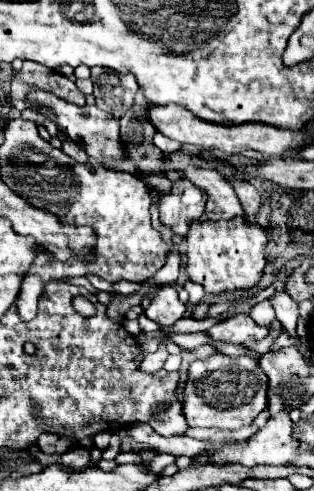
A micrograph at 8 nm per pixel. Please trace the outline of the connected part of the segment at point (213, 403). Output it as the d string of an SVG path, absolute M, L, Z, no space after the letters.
M216 352L206 360L194 360L188 368L188 378L182 392L182 412L188 426L238 430L250 426L252 420L266 408L266 374L252 358L228 356Z

